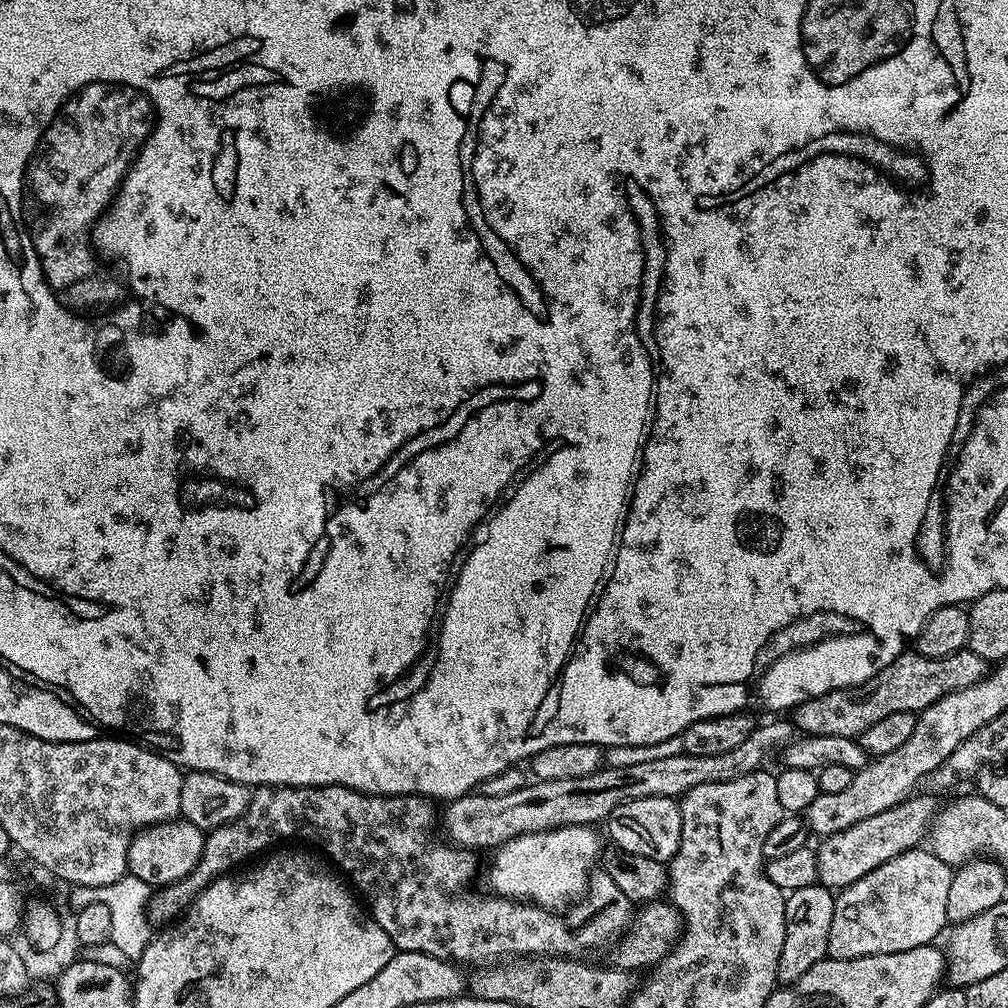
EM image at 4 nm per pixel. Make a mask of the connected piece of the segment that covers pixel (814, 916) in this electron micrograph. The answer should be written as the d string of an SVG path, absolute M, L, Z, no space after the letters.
M817 882L810 886L802 886L802 890L787 893L786 906L786 938L782 938L782 954L778 954L777 981L781 985L793 984L802 974L814 966L814 962L828 956L830 942L830 922L834 922L834 906L836 898L833 889Z

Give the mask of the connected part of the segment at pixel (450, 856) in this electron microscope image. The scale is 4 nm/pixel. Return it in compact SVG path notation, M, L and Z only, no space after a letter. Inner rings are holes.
M337 784L317 788L257 787L250 798L250 806L239 818L229 824L223 824L220 828L211 829L205 835L202 858L198 866L194 866L194 870L190 870L186 878L168 884L165 888L157 888L151 893L147 921L152 926L167 926L173 923L207 884L239 869L243 860L267 853L276 846L271 844L276 844L279 840L305 840L306 843L313 844L308 845L313 849L321 848L316 850L323 853L337 869L341 868L339 871L347 877L359 899L366 905L368 915L378 922L378 926L382 926L382 930L386 930L386 934L390 934L393 949L402 952L430 954L434 958L455 962L460 966L492 966L509 958L584 958L587 957L584 956L587 952L611 949L627 932L634 919L634 905L626 898L626 894L622 894L622 890L618 890L618 886L614 886L614 878L610 878L610 874L603 870L593 871L592 877L588 879L586 897L582 902L586 911L600 912L600 921L597 924L568 925L560 917L563 915L555 911L495 894L456 896L476 876L477 853L448 842L439 844L432 837L432 823L435 820L437 823L438 820L438 812L432 807L433 801L427 796L372 796L368 792L356 792L352 788Z

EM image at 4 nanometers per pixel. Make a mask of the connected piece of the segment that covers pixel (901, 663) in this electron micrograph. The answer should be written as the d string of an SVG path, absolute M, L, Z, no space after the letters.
M965 646L961 652L950 654L946 658L926 658L915 650L906 650L890 666L878 670L874 678L862 682L856 688L830 690L830 694L818 694L797 708L791 709L790 723L797 733L806 736L838 734L842 738L859 738L862 730L874 726L881 718L889 714L903 712L925 712L938 698L966 690L983 680L990 671L989 661L978 658L978 654Z

